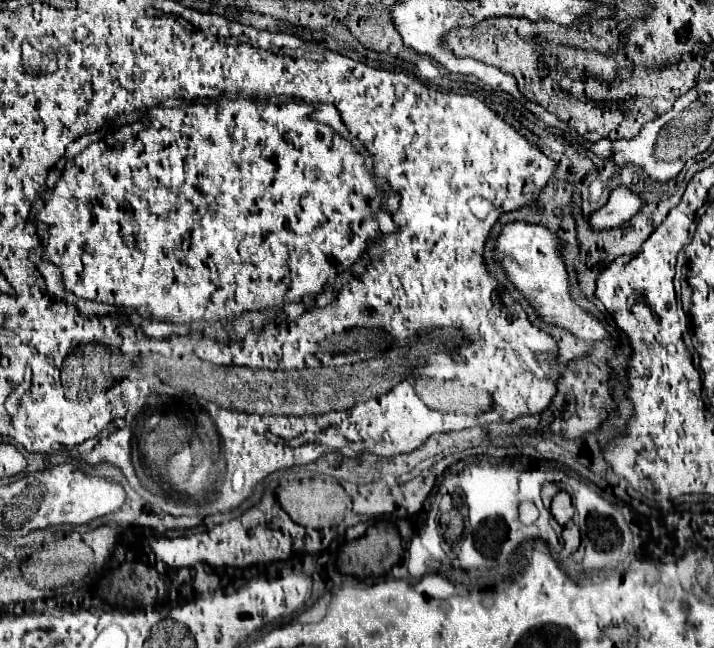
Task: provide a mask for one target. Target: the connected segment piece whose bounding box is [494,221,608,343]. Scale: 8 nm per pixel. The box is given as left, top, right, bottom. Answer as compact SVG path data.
M524 221L508 223L502 227L500 235L496 237L494 261L508 275L508 281L512 283L514 291L518 291L528 301L532 311L544 323L560 327L588 343L598 343L608 337L604 327L570 299L568 277L566 277L564 263L560 259L560 239L556 237L554 231L542 225L530 225Z

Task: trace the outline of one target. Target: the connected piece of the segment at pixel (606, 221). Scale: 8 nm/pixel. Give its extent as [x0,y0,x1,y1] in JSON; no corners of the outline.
[588,185,642,229]

